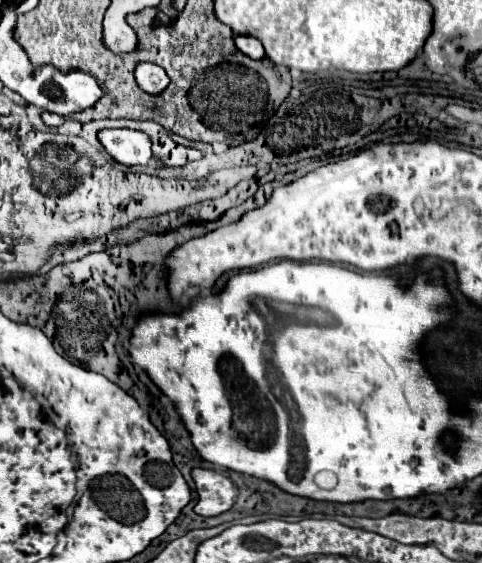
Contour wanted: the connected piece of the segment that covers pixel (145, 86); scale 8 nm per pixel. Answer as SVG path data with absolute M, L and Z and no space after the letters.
M140 62L136 66L136 82L148 94L162 94L170 84L170 78L164 72L164 68L152 62Z

